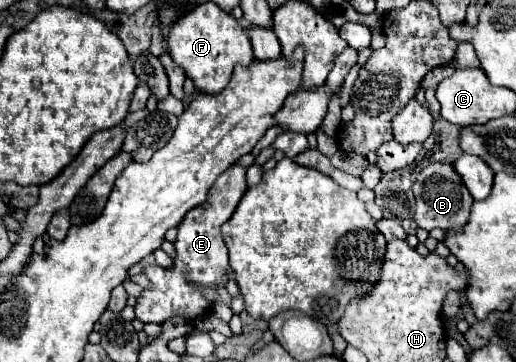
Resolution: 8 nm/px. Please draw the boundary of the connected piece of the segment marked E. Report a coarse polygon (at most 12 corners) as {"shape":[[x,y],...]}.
{"shape":[[232,165],[208,199],[186,213],[164,269],[150,263],[150,287],[136,319],[194,321],[228,271],[220,227],[244,191]]}

